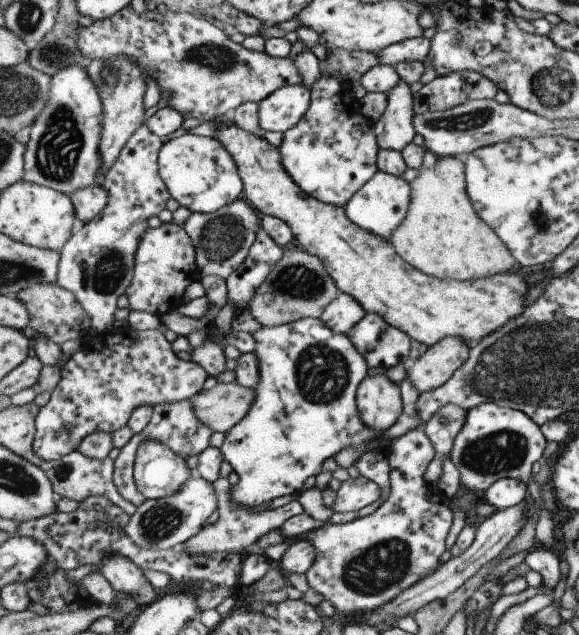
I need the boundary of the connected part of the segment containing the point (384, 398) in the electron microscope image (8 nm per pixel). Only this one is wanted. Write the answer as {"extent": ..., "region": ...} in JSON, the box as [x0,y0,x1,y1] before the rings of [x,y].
{"extent":[356,373,402,432],"region":[[[386,373],[368,375],[361,382],[356,399],[365,423],[380,432],[396,424],[402,414],[400,385],[392,382]]]}

